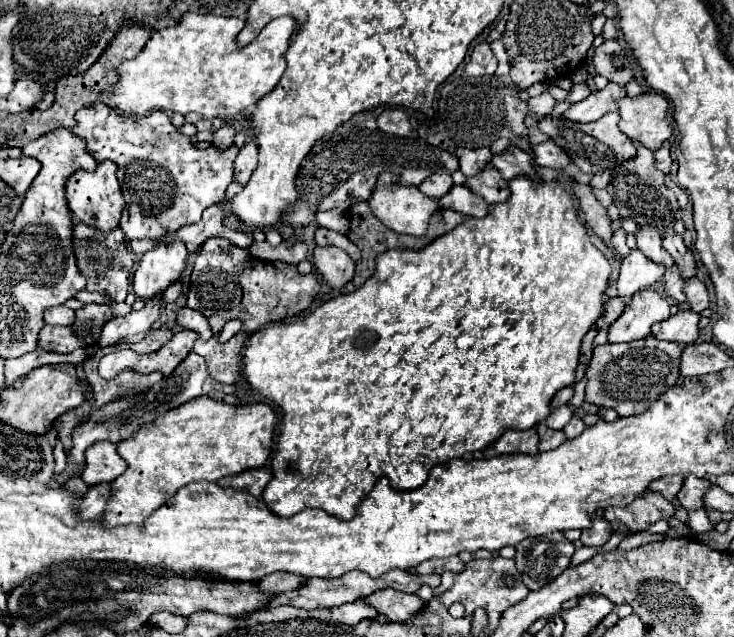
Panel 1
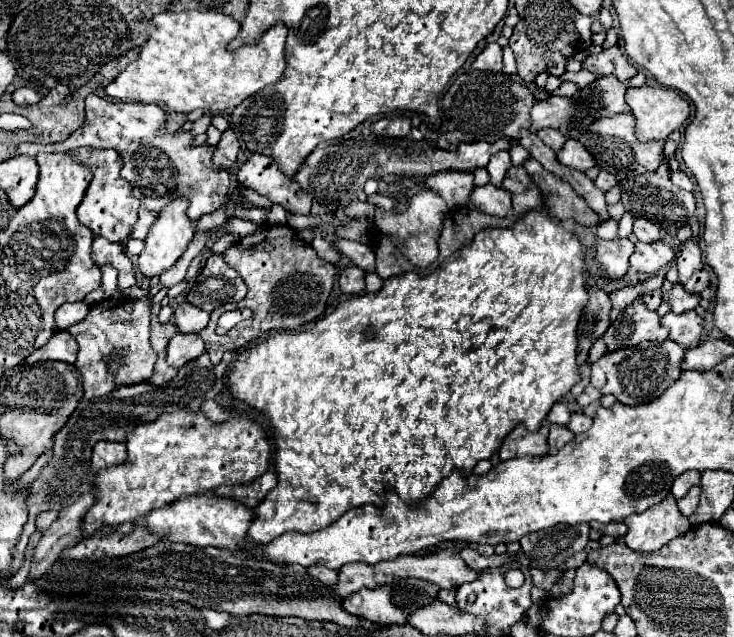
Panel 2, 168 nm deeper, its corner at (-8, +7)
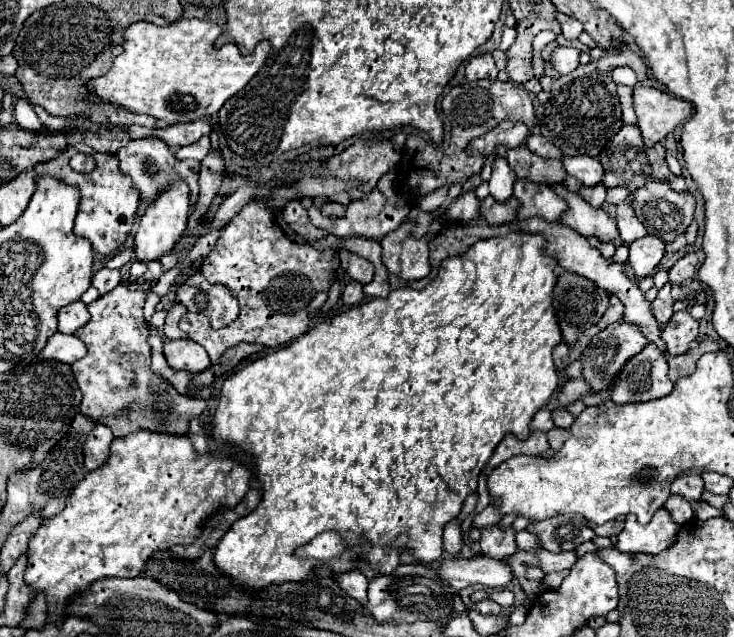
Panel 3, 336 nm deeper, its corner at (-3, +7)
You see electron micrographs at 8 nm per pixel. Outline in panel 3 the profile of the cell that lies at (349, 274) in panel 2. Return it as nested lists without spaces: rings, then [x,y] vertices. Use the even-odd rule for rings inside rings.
[[[351,281],[347,287],[345,287],[345,291],[343,291],[343,303],[345,305],[357,305],[357,303],[361,303],[363,299],[365,299],[365,293],[363,293],[363,287],[361,287],[361,283],[355,283],[355,281]]]

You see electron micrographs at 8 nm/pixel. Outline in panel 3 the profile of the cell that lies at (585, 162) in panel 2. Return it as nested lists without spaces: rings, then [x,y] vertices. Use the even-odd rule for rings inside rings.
[[[575,155],[575,157],[565,157],[563,159],[563,167],[565,171],[575,177],[577,181],[581,181],[585,187],[595,187],[603,181],[603,165],[593,159],[593,157],[585,157],[585,155]]]

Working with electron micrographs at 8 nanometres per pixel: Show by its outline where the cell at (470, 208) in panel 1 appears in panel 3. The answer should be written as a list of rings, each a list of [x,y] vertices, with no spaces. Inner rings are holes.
[[[487,197],[481,201],[481,215],[487,219],[489,225],[501,225],[511,223],[517,217],[517,199],[509,199],[505,203],[497,203],[493,197]]]

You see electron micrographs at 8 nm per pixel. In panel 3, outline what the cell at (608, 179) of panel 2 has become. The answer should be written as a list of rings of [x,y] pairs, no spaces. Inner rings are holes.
[[[601,185],[601,187],[581,187],[579,191],[577,191],[587,203],[591,203],[593,207],[603,207],[603,203],[605,203],[605,187]]]

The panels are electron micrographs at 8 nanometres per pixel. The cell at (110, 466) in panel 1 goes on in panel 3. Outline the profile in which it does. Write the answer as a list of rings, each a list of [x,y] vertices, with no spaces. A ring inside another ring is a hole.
[[[95,425],[83,443],[83,457],[85,457],[85,467],[89,471],[101,467],[107,457],[109,457],[109,443],[113,441],[113,433],[105,425]]]

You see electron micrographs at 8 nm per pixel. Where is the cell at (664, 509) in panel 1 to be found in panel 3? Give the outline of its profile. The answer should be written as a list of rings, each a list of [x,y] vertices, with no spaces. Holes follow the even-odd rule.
[[[659,509],[657,515],[647,525],[637,523],[631,515],[625,519],[625,527],[617,537],[617,549],[621,553],[649,553],[657,555],[665,551],[677,539],[679,525],[673,523],[665,509]]]

